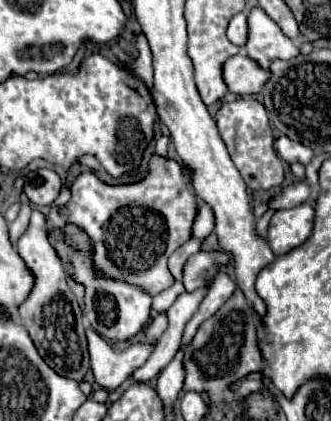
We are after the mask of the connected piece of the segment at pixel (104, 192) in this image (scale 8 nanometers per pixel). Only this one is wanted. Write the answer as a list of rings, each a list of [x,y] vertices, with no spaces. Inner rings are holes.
[[[154,154],[150,158],[150,174],[136,184],[126,186],[106,186],[96,178],[94,172],[82,172],[74,184],[70,186],[72,198],[66,204],[66,220],[74,222],[82,230],[86,230],[94,242],[94,264],[102,270],[102,274],[110,274],[110,278],[122,278],[126,282],[134,282],[150,294],[158,294],[174,284],[168,272],[168,258],[170,254],[190,240],[190,230],[194,222],[194,214],[198,210],[196,196],[190,186],[190,172],[180,168],[178,162],[170,158],[160,158]]]

